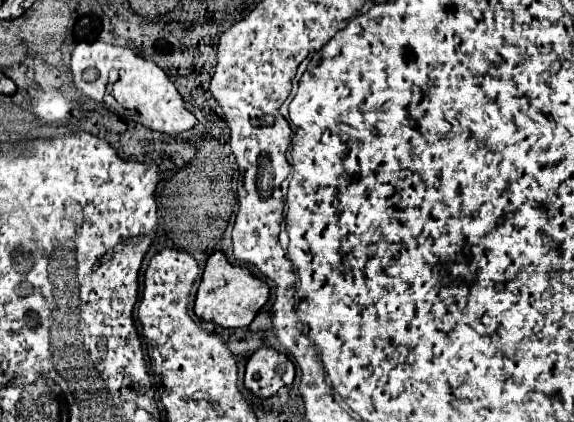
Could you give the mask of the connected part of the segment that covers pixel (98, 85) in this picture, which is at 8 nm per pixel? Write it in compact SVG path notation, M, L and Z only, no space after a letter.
M81 42L73 48L71 54L71 74L75 86L91 100L101 104L117 104L117 112L131 114L133 122L143 124L149 130L179 134L191 130L197 124L197 118L183 106L183 98L167 74L129 48L119 48L103 42Z

